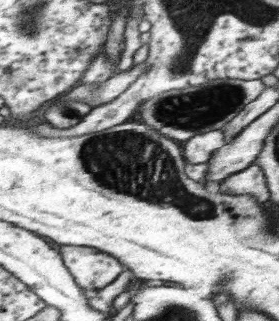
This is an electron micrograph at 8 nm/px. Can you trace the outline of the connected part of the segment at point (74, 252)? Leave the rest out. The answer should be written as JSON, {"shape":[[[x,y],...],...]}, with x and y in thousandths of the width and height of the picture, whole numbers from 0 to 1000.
{"shape":[[[215,763],[208,782],[222,788],[233,826],[269,860],[269,875],[305,903],[344,910],[401,885],[452,838],[416,798],[330,769]]]}

